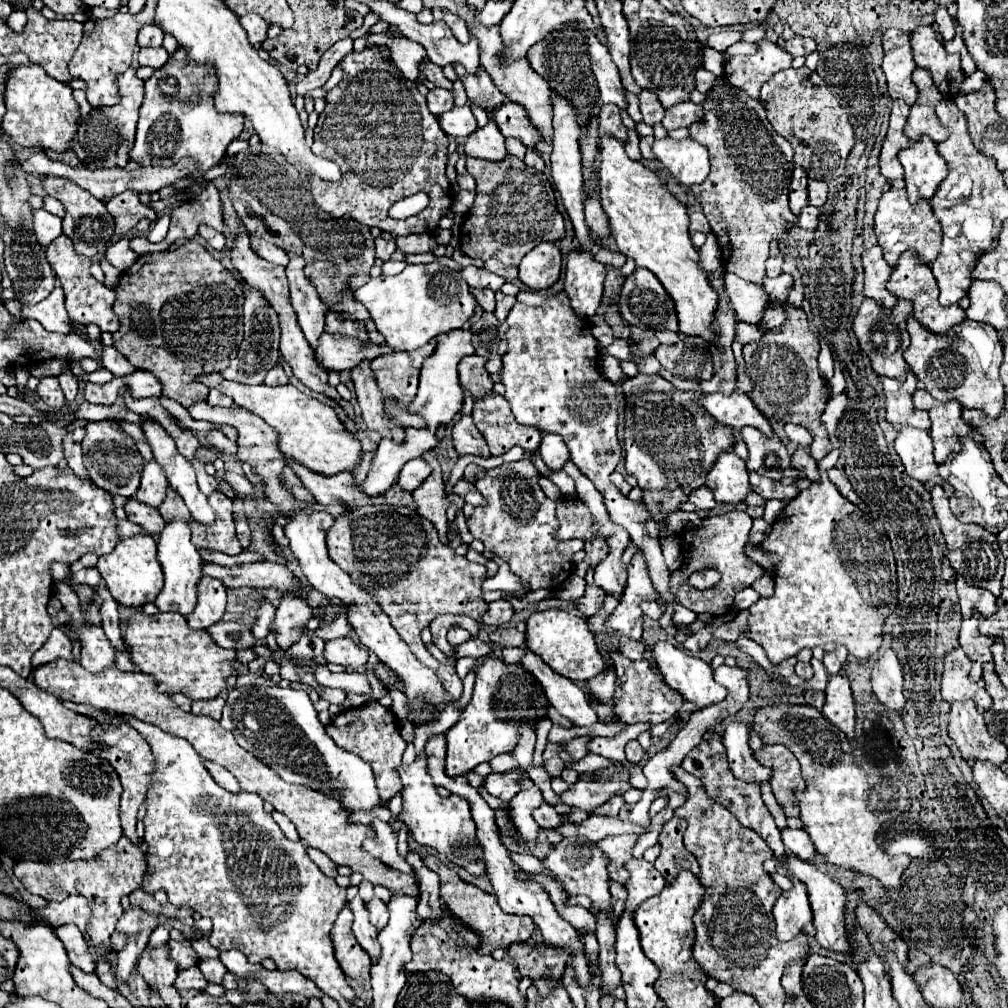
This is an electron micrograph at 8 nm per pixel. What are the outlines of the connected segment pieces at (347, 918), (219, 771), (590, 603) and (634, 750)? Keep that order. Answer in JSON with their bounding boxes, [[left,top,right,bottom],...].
[[331,906,371,982],[205,762,239,792],[573,584,605,618],[625,740,645,764]]

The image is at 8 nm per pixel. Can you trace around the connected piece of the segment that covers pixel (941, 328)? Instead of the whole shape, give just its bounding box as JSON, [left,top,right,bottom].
[887,252,965,336]

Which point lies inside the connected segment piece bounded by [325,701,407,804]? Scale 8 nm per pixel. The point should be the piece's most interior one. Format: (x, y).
(370, 731)

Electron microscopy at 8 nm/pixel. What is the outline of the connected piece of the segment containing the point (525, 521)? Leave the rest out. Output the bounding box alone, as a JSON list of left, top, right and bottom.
[467,460,583,590]

